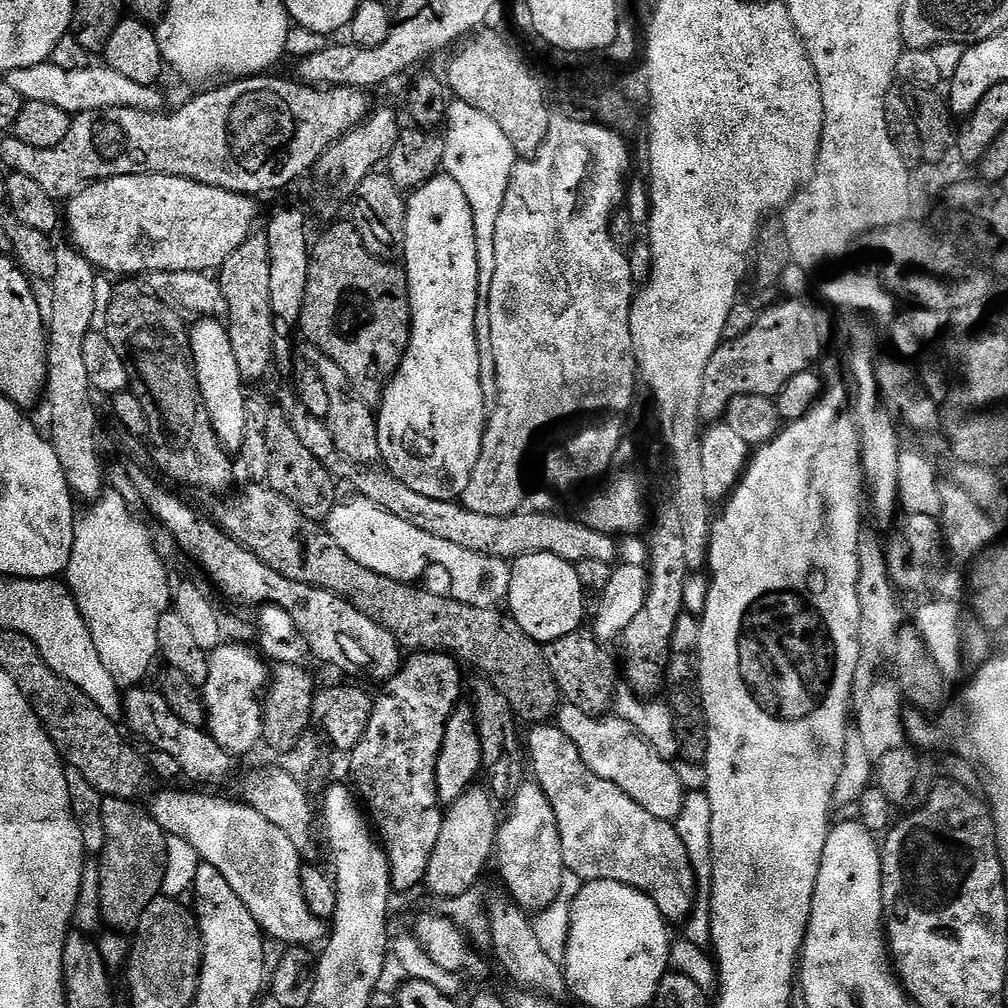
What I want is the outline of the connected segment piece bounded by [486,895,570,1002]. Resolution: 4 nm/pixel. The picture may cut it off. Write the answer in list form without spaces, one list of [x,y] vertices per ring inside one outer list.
[[[503,895],[494,896],[486,904],[486,930],[490,932],[492,950],[507,976],[521,989],[536,992],[548,1000],[563,1002],[569,999],[568,983],[563,967],[557,960],[550,958],[538,941],[535,925],[523,909],[513,904]]]

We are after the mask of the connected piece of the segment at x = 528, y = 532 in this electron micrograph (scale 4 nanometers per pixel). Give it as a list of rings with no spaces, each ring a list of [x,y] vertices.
[[[295,391],[282,393],[278,407],[284,411],[284,417],[290,422],[294,434],[298,434],[302,446],[306,446],[306,450],[310,450],[310,454],[314,454],[318,462],[326,465],[337,481],[349,480],[360,491],[357,493],[363,499],[374,502],[374,506],[386,510],[386,514],[394,514],[394,518],[402,518],[402,522],[410,522],[410,526],[418,526],[418,530],[426,530],[426,534],[434,538],[442,538],[442,542],[450,542],[454,546],[462,546],[462,550],[502,558],[509,562],[514,562],[519,556],[526,554],[554,554],[554,558],[562,558],[571,564],[613,563],[613,537],[586,526],[579,519],[567,520],[564,516],[527,510],[521,510],[511,516],[487,516],[474,514],[474,510],[464,507],[463,503],[456,500],[426,498],[426,494],[418,494],[418,490],[410,490],[406,482],[394,478],[394,474],[387,468],[361,466],[344,457],[334,446],[327,419],[310,414],[310,410],[306,410],[306,406],[302,406],[302,402],[296,397]]]

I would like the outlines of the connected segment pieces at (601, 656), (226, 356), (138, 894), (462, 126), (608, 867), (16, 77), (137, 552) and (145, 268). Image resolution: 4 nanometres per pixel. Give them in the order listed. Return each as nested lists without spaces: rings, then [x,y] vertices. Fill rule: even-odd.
[[[573,634],[558,638],[542,648],[548,673],[554,678],[563,703],[572,704],[587,716],[605,715],[613,707],[614,691],[618,686],[618,681],[612,677],[612,664],[599,647],[603,648],[591,635]]]
[[[220,318],[197,319],[191,325],[188,341],[192,347],[192,366],[196,370],[198,386],[210,414],[214,434],[218,434],[218,442],[228,453],[239,453],[246,437],[246,406],[249,401],[244,397],[246,381],[239,373],[228,325]]]
[[[109,796],[102,802],[102,826],[106,830],[104,851],[99,853],[100,918],[111,931],[131,933],[142,918],[146,906],[162,893],[162,878],[166,874],[166,836],[154,822],[151,811],[139,808],[139,803]]]
[[[453,99],[448,106],[444,136],[443,171],[466,194],[470,202],[470,214],[474,214],[474,238],[478,246],[478,306],[476,307],[476,338],[484,342],[490,334],[490,282],[494,282],[494,230],[498,226],[498,214],[502,214],[502,202],[510,186],[510,174],[518,159],[510,146],[510,138],[502,129],[474,106]]]
[[[545,722],[535,725],[531,731],[528,736],[528,760],[536,775],[533,776],[535,783],[540,785],[554,810],[565,869],[580,882],[609,880],[637,888],[652,899],[654,906],[658,906],[665,921],[682,919],[691,910],[696,898],[698,878],[688,861],[686,848],[682,846],[682,840],[676,833],[675,823],[654,818],[654,814],[646,814],[646,810],[642,810],[642,806],[622,794],[622,790],[618,790],[614,782],[598,778],[598,774],[594,774],[582,762],[574,744],[562,734],[558,726]]]
[[[39,64],[22,70],[9,72],[6,79],[18,95],[26,102],[46,102],[49,106],[58,106],[58,110],[66,110],[69,114],[93,112],[103,108],[134,108],[147,112],[158,112],[165,107],[164,96],[156,86],[142,86],[133,82],[118,70],[107,66],[93,68],[87,66],[80,70],[62,70],[52,64]]]
[[[115,490],[105,491],[84,512],[79,513],[74,530],[74,546],[70,550],[70,562],[66,583],[76,600],[78,610],[94,638],[94,650],[102,658],[102,666],[110,670],[110,678],[121,690],[145,683],[152,663],[158,660],[158,618],[169,611],[174,588],[168,585],[168,572],[152,545],[152,538],[143,524],[128,509],[129,501]]]
[[[155,174],[147,176],[112,176],[108,180],[97,180],[91,184],[84,185],[75,196],[67,201],[66,228],[68,224],[68,232],[72,235],[70,237],[72,247],[78,249],[92,263],[93,268],[101,273],[111,274],[116,278],[136,278],[139,277],[139,272],[147,274],[150,272],[161,272],[162,270],[170,270],[171,272],[203,272],[208,274],[213,270],[219,270],[223,263],[226,262],[226,258],[229,258],[230,254],[234,253],[238,246],[242,246],[248,239],[249,233],[257,227],[256,203],[257,201],[253,197],[246,196],[242,192],[231,192],[214,186],[206,186],[202,182],[194,182],[181,176],[158,176]]]

